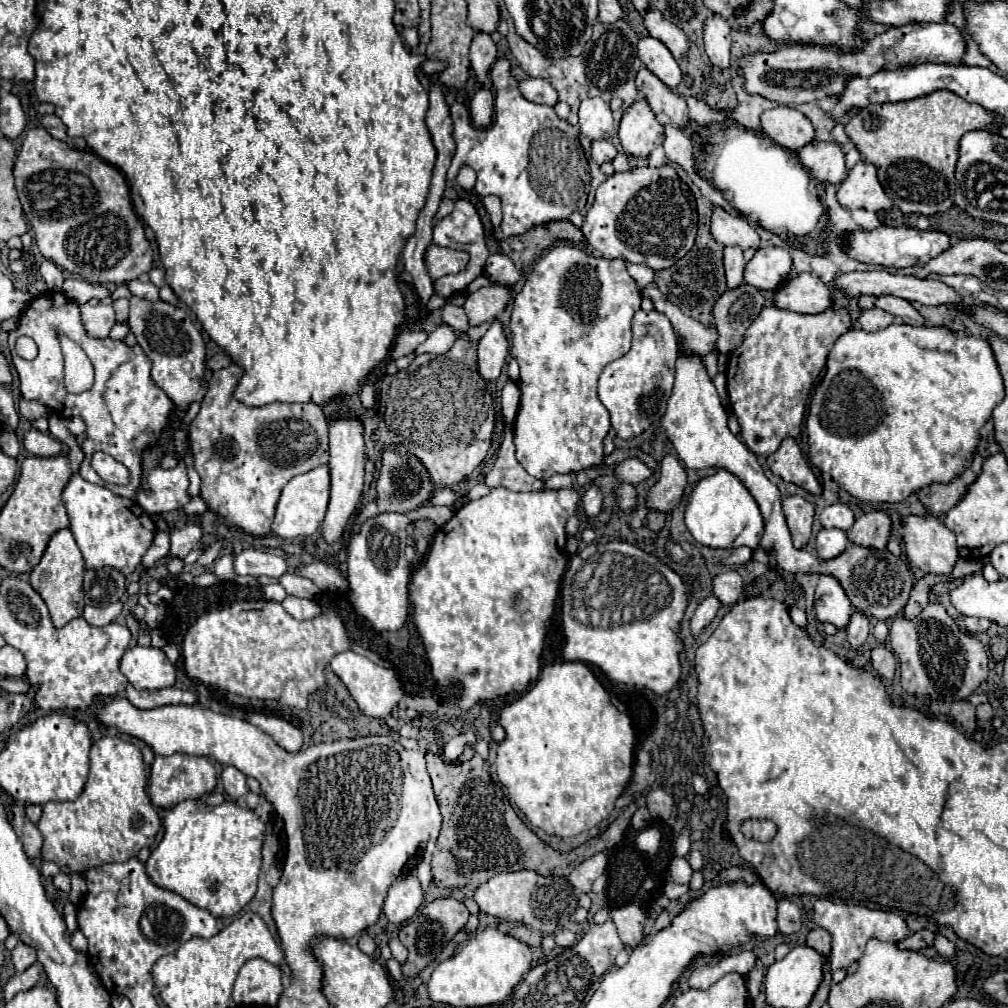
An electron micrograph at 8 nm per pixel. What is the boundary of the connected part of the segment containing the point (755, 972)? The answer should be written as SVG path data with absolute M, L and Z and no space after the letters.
M757 957L753 969L749 971L749 975L745 975L745 981L747 981L749 998L755 1001L760 994L761 985L763 984L763 963L761 963L759 957Z

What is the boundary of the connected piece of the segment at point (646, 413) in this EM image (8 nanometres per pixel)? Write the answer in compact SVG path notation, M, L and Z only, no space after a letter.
M637 311L633 317L633 347L621 359L609 363L599 377L599 401L607 407L611 417L611 429L619 439L635 439L649 431L655 421L667 411L675 379L677 337L659 311Z

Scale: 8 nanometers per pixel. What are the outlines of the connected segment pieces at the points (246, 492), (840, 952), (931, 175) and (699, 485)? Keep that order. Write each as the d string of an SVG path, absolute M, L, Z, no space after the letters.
M231 363L229 367L217 371L215 377L211 379L209 389L201 401L201 411L193 419L189 429L193 465L201 477L201 497L205 499L209 509L217 515L219 523L225 523L227 527L237 527L249 535L269 535L275 505L279 501L285 483L299 473L307 473L327 463L329 459L327 421L321 407L311 403L293 403L293 405L271 403L265 407L247 407L235 401L233 389L241 375L243 371L235 363Z
M819 899L813 907L813 921L819 927L825 927L831 933L833 939L833 949L831 949L831 967L833 969L845 969L851 963L855 963L863 951L869 939L879 939L879 941L889 941L895 943L899 939L907 939L911 935L907 923L897 915L897 913L885 913L885 911L871 911L867 907L857 907L857 905L841 905L841 903L831 903L829 899Z
M935 91L921 99L899 101L899 103L883 103L883 105L869 105L867 109L859 111L851 123L847 123L845 131L851 141L855 141L857 149L861 151L863 159L877 165L883 173L889 167L889 175L879 175L879 181L885 193L893 199L893 203L903 213L921 213L933 215L943 213L953 207L955 199L955 167L959 159L959 141L965 133L987 129L993 123L993 113L983 109L981 105L969 103L951 91Z
M717 469L713 475L701 477L695 483L685 503L685 525L701 545L711 549L735 549L745 545L757 551L763 537L763 515L757 501L727 469Z

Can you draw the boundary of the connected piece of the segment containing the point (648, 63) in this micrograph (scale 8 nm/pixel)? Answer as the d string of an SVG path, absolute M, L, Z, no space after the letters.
M643 37L637 45L637 51L639 51L639 59L643 61L643 65L653 75L657 75L669 89L675 89L681 83L681 69L677 61L659 39Z

